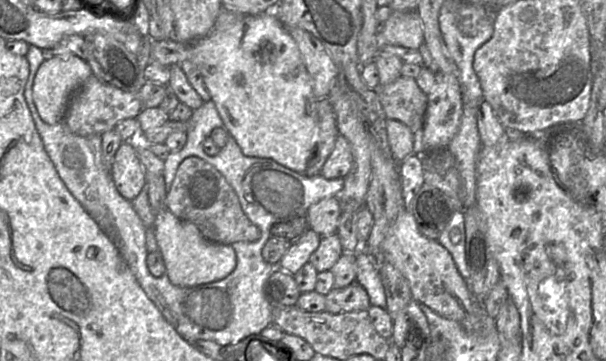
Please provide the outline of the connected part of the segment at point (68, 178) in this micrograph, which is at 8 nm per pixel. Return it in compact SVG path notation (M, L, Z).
M30 45L25 56L29 63L29 75L24 89L24 97L45 150L59 177L84 210L112 240L126 265L145 268L148 256L146 227L134 210L132 203L118 192L111 170L106 168L102 162L101 135L79 136L73 133L64 122L48 124L40 117L33 101L32 87L36 72L45 60L43 49Z

